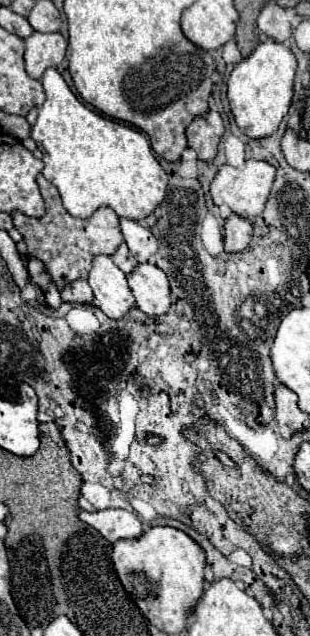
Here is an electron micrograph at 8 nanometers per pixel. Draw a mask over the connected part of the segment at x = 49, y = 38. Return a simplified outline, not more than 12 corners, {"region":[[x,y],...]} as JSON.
{"region":[[60,32],[26,40],[26,72],[40,78],[56,68],[68,42]]}

